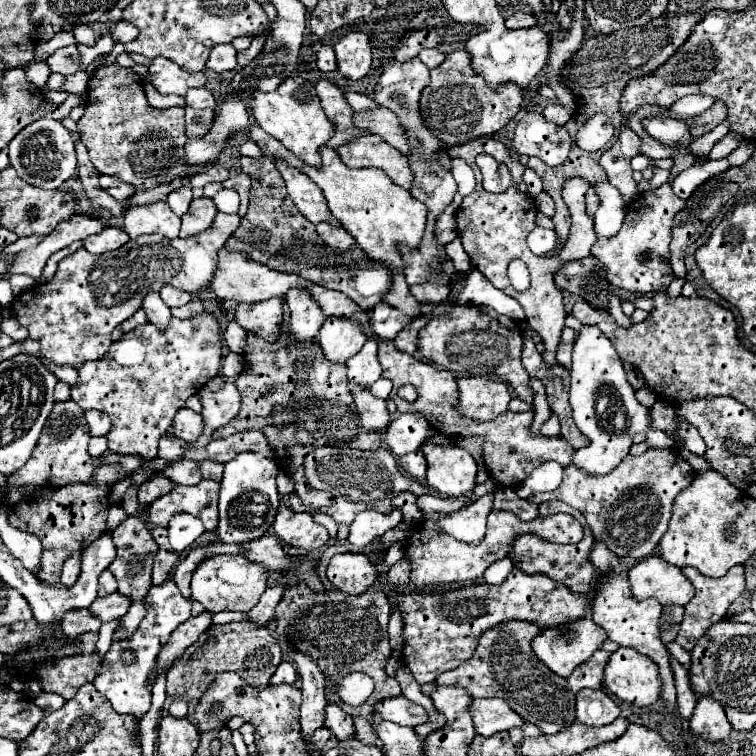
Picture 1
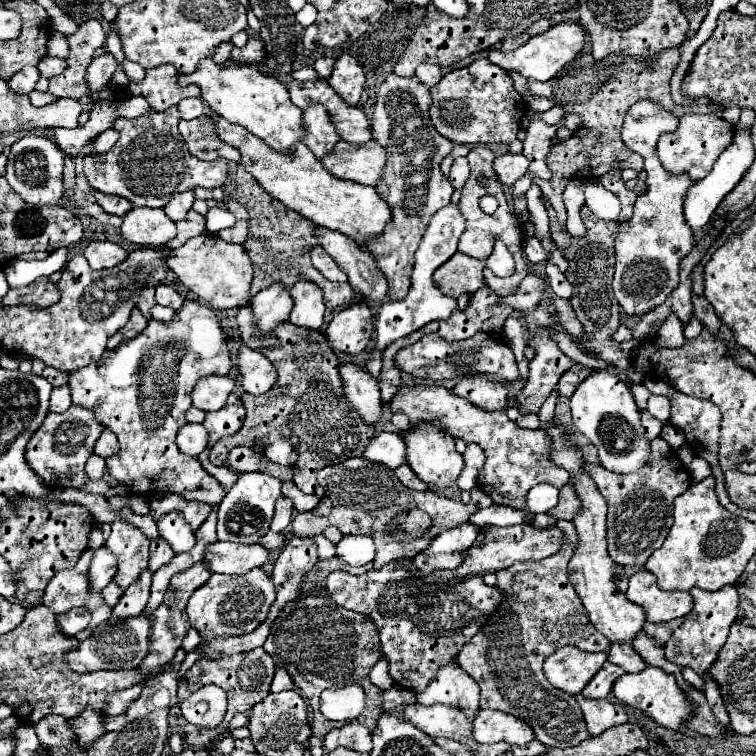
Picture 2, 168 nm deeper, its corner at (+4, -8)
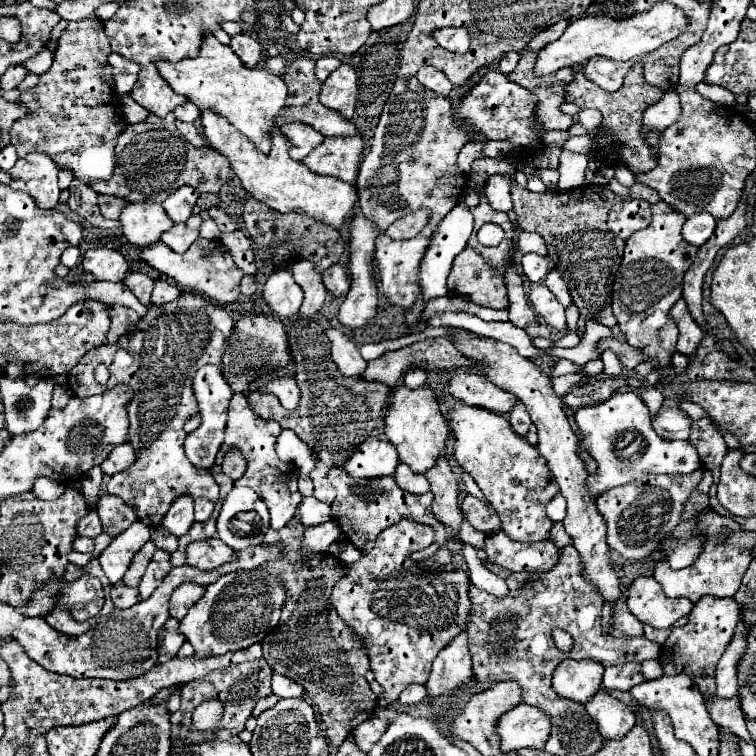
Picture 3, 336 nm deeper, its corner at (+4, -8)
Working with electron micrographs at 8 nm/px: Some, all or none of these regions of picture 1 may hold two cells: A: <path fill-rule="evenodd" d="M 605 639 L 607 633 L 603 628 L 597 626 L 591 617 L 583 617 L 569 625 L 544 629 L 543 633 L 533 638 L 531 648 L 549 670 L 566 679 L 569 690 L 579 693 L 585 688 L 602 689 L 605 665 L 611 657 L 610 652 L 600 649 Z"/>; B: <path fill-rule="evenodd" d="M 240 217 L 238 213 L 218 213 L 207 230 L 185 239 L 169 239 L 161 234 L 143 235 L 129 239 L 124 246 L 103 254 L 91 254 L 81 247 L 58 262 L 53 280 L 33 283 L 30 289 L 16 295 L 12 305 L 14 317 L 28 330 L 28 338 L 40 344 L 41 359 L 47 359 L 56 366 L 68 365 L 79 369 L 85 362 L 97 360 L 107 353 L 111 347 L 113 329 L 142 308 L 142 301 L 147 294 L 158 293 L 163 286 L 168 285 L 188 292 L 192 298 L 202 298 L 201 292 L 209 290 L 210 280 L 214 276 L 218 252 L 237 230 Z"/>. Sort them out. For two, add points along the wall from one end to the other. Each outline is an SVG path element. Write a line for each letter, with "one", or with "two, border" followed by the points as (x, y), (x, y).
A: two, border (599, 649), (582, 663), (565, 678)
B: one

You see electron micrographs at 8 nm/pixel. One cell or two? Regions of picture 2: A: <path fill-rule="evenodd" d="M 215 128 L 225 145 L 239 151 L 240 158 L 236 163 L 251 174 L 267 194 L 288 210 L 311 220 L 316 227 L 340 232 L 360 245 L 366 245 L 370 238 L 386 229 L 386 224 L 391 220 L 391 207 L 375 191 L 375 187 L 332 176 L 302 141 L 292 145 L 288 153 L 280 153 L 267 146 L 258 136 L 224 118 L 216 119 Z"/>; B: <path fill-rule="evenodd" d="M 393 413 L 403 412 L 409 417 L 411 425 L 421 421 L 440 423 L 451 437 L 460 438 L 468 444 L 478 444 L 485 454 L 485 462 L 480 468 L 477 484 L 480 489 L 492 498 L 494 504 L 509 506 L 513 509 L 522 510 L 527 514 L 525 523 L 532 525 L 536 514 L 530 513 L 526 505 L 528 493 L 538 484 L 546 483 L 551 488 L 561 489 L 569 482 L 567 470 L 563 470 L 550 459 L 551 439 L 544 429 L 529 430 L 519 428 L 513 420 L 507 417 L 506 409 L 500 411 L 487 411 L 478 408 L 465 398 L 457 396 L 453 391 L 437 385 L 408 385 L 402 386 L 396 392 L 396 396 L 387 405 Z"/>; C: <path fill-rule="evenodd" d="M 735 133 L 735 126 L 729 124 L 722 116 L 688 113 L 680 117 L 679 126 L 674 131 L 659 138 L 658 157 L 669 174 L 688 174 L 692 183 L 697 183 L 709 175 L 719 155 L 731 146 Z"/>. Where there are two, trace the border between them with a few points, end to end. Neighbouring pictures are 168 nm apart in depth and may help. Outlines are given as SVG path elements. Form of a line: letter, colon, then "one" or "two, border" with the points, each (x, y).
A: one
B: one
C: one

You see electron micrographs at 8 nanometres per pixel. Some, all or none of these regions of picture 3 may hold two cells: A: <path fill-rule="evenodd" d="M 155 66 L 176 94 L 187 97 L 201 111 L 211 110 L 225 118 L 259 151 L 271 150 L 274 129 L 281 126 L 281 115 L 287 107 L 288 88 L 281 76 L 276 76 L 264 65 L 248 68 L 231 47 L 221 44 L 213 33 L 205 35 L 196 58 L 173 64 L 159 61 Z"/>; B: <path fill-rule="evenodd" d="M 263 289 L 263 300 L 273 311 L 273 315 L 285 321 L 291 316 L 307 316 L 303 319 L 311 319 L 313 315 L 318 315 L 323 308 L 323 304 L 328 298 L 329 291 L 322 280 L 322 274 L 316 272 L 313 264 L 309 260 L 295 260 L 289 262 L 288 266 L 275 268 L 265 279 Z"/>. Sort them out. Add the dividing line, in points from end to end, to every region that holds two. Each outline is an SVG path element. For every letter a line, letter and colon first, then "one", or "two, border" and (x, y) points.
A: one
B: two, border (288, 265), (291, 277), (303, 293), (299, 315)

